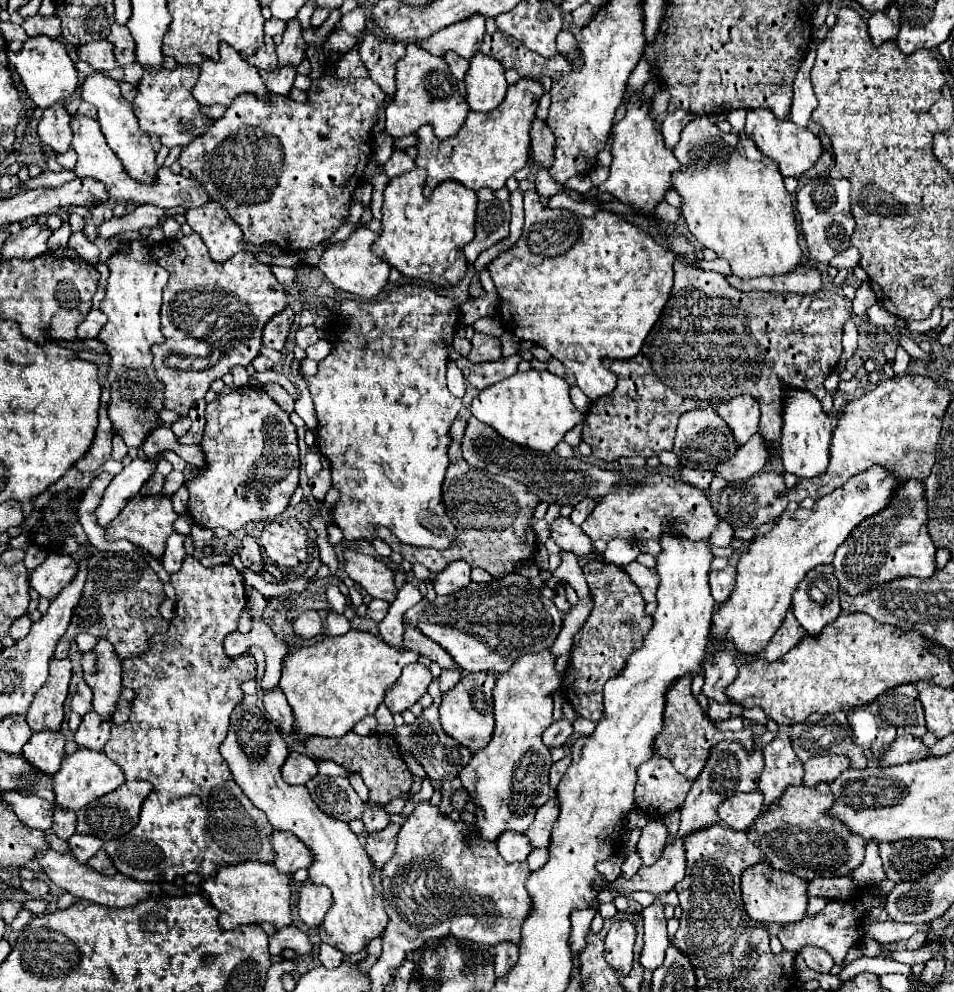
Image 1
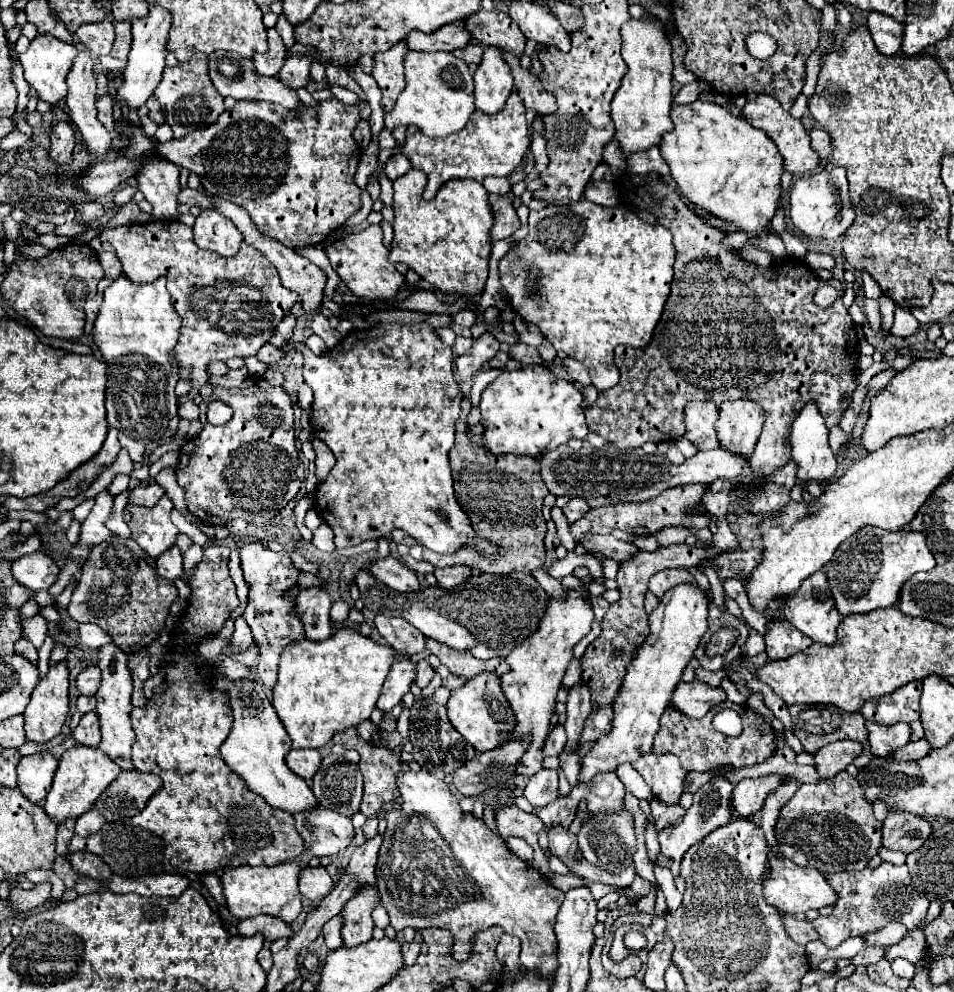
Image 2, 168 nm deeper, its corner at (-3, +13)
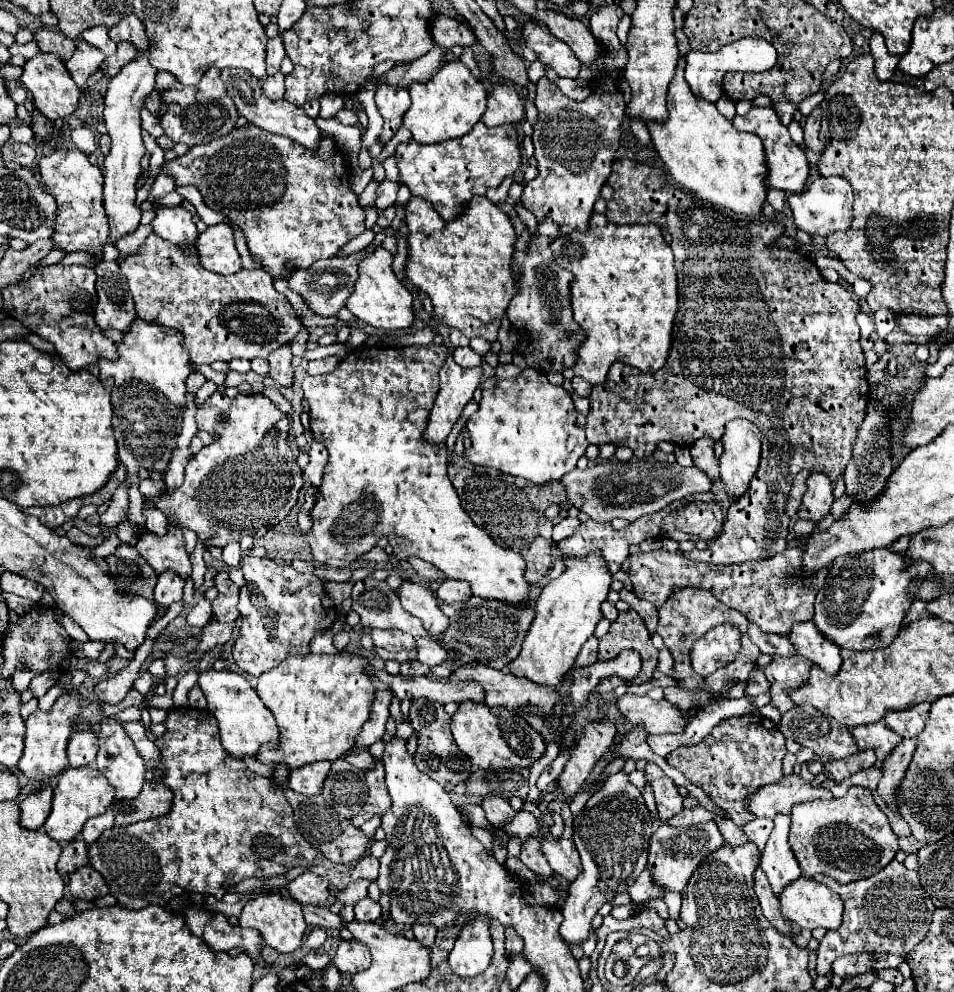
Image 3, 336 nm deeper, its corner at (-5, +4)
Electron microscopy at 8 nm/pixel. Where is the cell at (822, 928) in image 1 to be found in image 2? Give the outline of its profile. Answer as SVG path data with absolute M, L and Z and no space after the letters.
M882 862L876 868L866 866L864 870L858 870L858 872L826 874L826 880L830 886L834 886L834 892L838 894L834 912L830 916L818 916L816 920L810 920L810 924L816 928L820 940L828 948L836 948L846 938L866 936L874 930L880 930L890 920L900 920L908 926L908 930L912 930L924 920L930 904L926 896L918 894L912 888L906 864L892 866L888 862Z

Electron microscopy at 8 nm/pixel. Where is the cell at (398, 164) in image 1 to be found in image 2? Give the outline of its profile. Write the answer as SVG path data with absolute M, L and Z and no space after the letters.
M396 154L396 156L390 156L390 158L386 160L386 168L384 168L384 170L386 170L386 176L388 176L390 180L394 180L394 178L406 174L410 168L412 168L410 160L404 158L402 154Z

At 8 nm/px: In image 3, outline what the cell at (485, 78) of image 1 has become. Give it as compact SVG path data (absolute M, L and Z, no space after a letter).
M496 85L488 93L488 109L482 115L482 123L486 127L496 127L506 123L518 125L522 117L524 117L524 103L514 87Z

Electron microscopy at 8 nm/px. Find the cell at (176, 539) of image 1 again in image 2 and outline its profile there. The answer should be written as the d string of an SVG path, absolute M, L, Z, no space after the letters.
M178 546L168 548L164 554L160 554L156 558L156 566L158 566L158 574L162 574L162 578L178 578L182 576L182 552Z

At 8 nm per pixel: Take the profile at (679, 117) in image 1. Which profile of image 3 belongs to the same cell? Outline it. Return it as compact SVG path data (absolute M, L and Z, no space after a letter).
M744 37L736 43L728 43L724 45L720 51L716 53L700 53L700 51L690 51L686 55L686 83L690 85L692 93L708 99L712 103L716 103L722 97L722 79L728 71L750 71L750 73L762 73L768 71L776 65L776 49L764 41L764 39L756 39L756 37Z

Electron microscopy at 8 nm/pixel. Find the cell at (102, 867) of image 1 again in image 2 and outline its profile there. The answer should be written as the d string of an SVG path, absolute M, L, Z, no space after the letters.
M74 852L70 856L70 862L72 862L72 868L94 878L94 880L106 880L110 876L110 866L96 854L92 852Z

